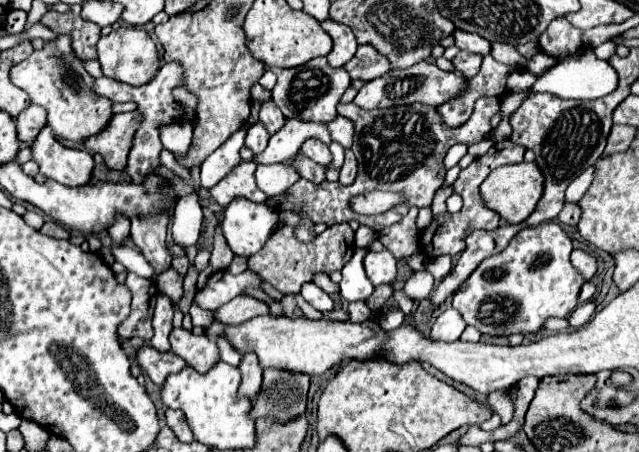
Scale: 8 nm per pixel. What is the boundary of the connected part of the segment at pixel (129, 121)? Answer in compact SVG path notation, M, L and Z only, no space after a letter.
M139 111L113 115L113 123L109 123L109 131L105 135L97 135L97 139L87 139L83 145L91 153L103 155L107 169L123 171L127 165L127 155L133 147L135 131L139 129L143 115Z

